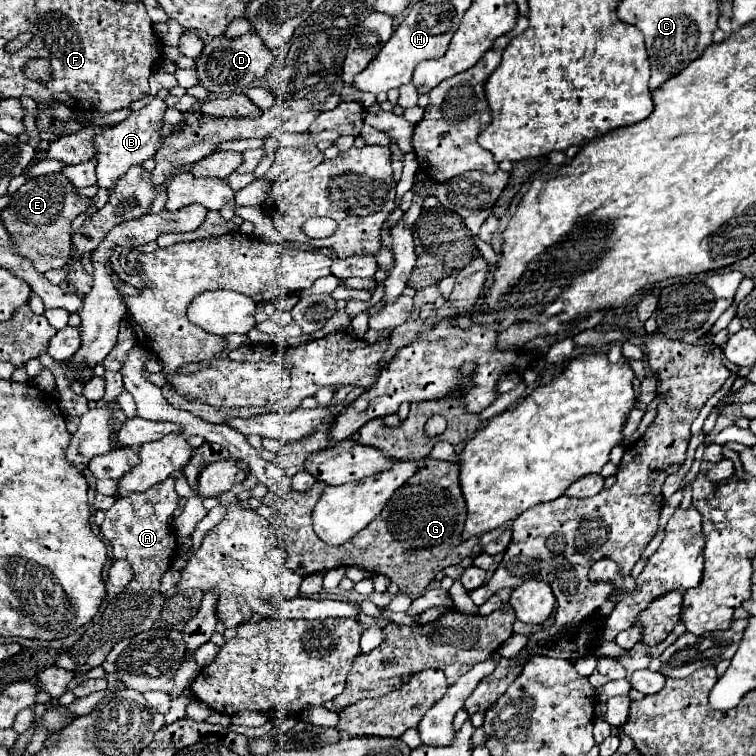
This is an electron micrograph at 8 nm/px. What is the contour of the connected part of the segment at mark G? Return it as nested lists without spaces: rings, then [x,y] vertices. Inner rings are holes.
[[[442,462],[442,466],[450,470],[436,470],[436,490],[428,494],[414,494],[406,488],[400,488],[398,494],[394,494],[388,506],[382,510],[380,518],[372,520],[360,534],[356,534],[356,538],[348,540],[342,546],[326,546],[316,538],[312,530],[312,498],[302,498],[300,492],[288,494],[286,498],[282,498],[282,504],[278,504],[278,510],[270,518],[270,524],[278,534],[278,546],[288,556],[288,568],[300,576],[308,576],[340,566],[360,566],[372,574],[376,572],[388,576],[400,586],[400,592],[404,594],[424,594],[436,572],[460,564],[466,554],[472,554],[472,558],[476,558],[482,552],[480,548],[476,550],[476,546],[472,548],[472,552],[454,552],[456,546],[464,542],[460,534],[466,520],[466,506],[460,490],[458,464]]]

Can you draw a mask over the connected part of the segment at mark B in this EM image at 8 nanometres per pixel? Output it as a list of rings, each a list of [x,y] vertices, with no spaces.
[[[154,96],[154,100],[150,100],[148,106],[144,106],[138,112],[132,112],[124,122],[116,124],[114,128],[106,128],[106,130],[102,130],[102,134],[96,136],[96,140],[94,140],[94,144],[98,148],[98,154],[96,154],[98,182],[96,184],[100,188],[112,190],[116,186],[116,178],[124,176],[124,172],[130,166],[142,164],[144,160],[148,160],[148,158],[152,158],[156,154],[156,142],[158,142],[158,136],[160,136],[164,112],[166,112],[164,100]]]

